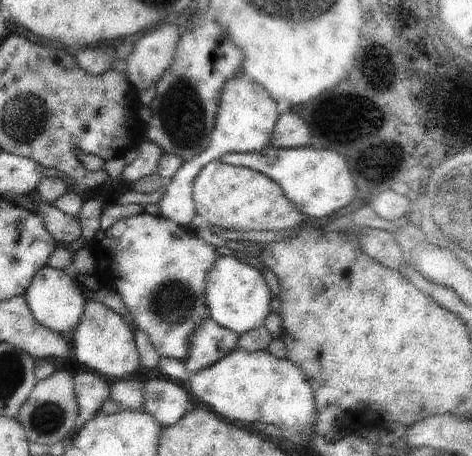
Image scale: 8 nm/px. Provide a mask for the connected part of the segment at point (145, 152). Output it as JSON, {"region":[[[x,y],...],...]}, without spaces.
{"region":[[[139,141],[136,145],[139,154],[131,164],[125,166],[119,179],[123,182],[135,182],[140,178],[149,176],[156,172],[159,158],[164,152],[153,141]]]}

